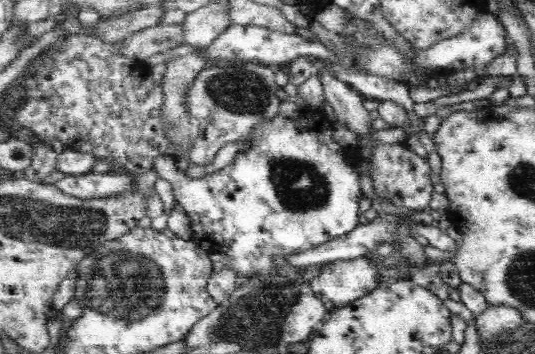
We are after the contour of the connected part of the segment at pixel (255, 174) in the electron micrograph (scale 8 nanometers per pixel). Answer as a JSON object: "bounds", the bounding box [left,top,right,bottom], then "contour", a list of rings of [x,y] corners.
{"bounds":[153,105,362,277],"contour":[[[322,105],[309,117],[298,119],[278,116],[264,123],[249,138],[252,148],[239,154],[231,165],[224,166],[213,174],[191,178],[184,172],[174,172],[170,157],[157,157],[153,172],[159,179],[173,187],[176,202],[188,214],[193,227],[192,240],[208,254],[220,253],[228,257],[228,268],[237,271],[239,277],[251,277],[256,273],[272,273],[273,256],[285,257],[311,250],[335,238],[353,232],[359,221],[359,201],[362,196],[359,184],[360,172],[347,158],[347,148],[341,147],[333,138],[329,111]]]}

